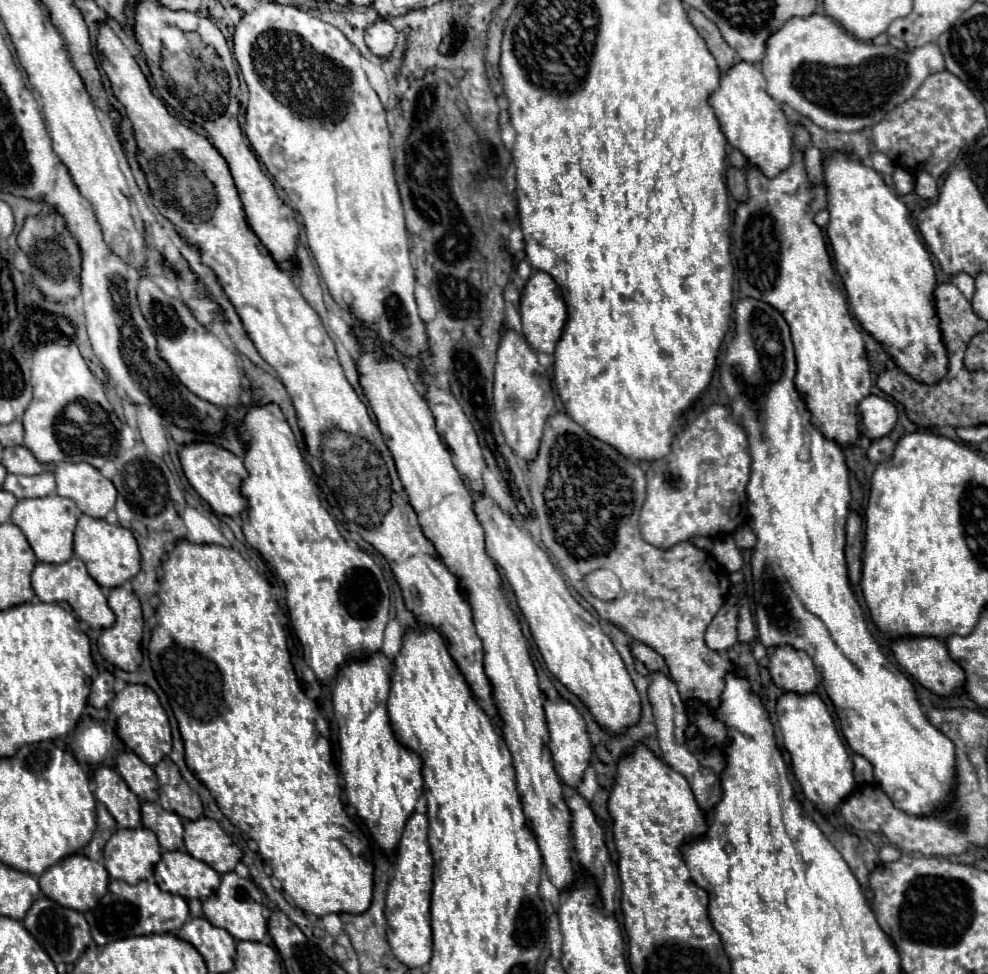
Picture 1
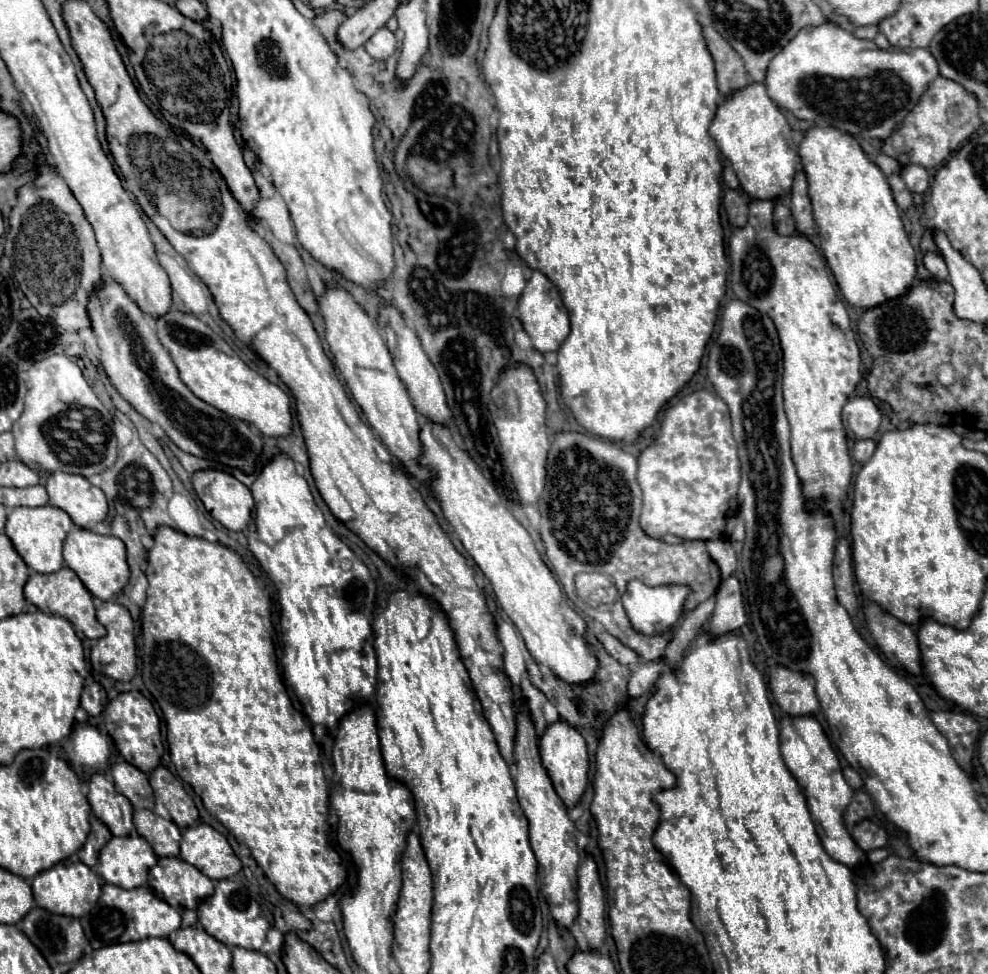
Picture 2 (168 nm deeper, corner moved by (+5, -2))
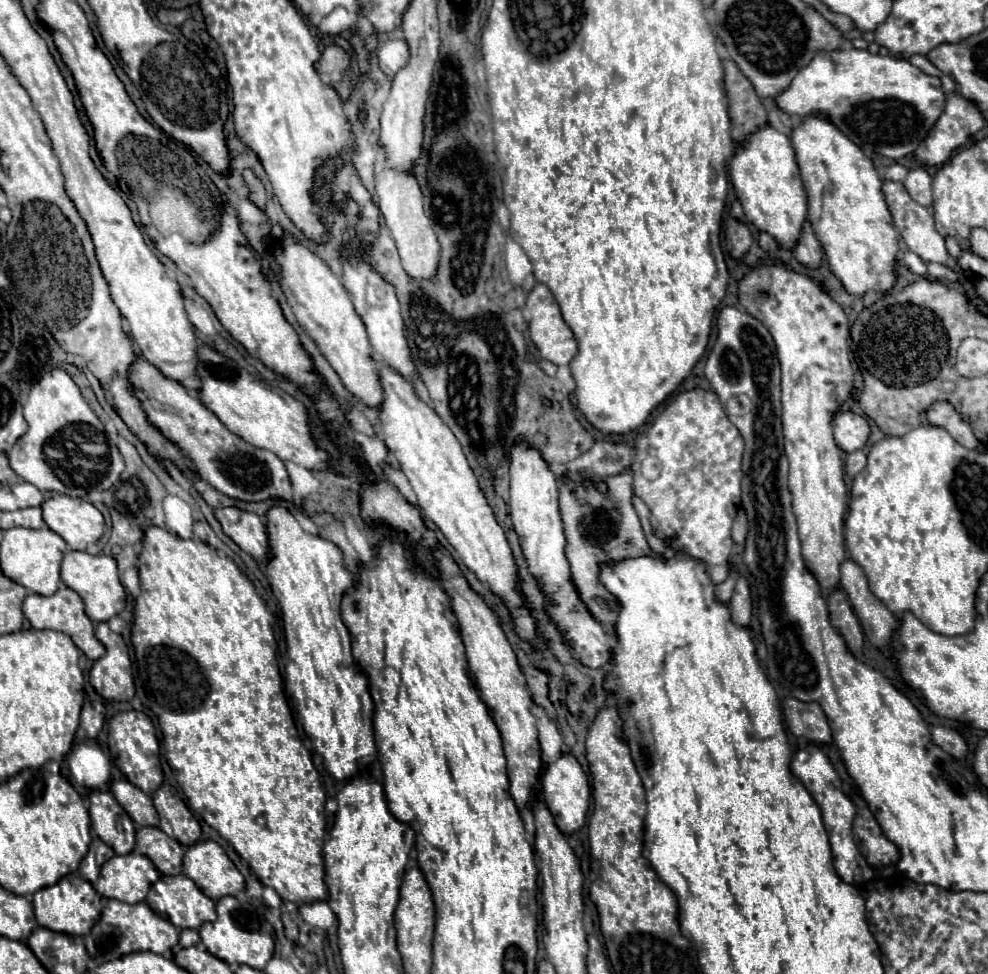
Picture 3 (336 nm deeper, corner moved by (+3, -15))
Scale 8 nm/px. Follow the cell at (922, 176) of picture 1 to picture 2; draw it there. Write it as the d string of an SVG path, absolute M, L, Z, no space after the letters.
M921 165L903 167L901 177L911 193L925 193L929 189L929 173Z

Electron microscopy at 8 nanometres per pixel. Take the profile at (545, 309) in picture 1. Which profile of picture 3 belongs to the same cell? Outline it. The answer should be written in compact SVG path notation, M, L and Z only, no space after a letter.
M537 284L531 290L527 308L531 314L531 340L537 344L541 358L553 364L569 364L577 354L577 340L545 284Z

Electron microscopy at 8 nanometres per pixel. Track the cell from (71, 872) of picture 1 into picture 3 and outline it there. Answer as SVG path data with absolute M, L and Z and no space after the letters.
M69 874L61 878L55 886L41 888L33 894L33 910L39 926L49 928L53 932L65 932L71 936L85 936L93 928L93 924L99 920L101 914L101 896L95 892L95 888L83 880L77 874Z

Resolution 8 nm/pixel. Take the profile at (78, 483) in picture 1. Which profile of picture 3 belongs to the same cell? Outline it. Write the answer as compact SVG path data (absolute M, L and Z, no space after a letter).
M53 494L43 502L43 520L49 530L57 532L71 550L85 550L103 536L105 520L87 500Z

